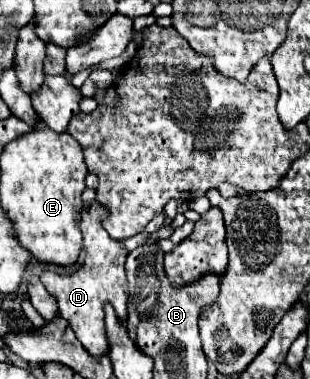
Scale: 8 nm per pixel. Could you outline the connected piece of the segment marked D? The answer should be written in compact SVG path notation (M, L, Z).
M92 201L88 209L82 207L80 231L84 235L84 265L80 265L74 273L62 275L62 277L54 271L44 271L40 275L44 287L58 299L60 315L68 321L78 341L92 355L104 355L108 351L108 341L104 331L104 303L112 303L116 309L116 315L124 321L126 301L128 301L128 281L124 271L124 261L128 251L122 241L112 239L104 231L102 227L104 219L106 219L106 207L98 205L98 201Z

